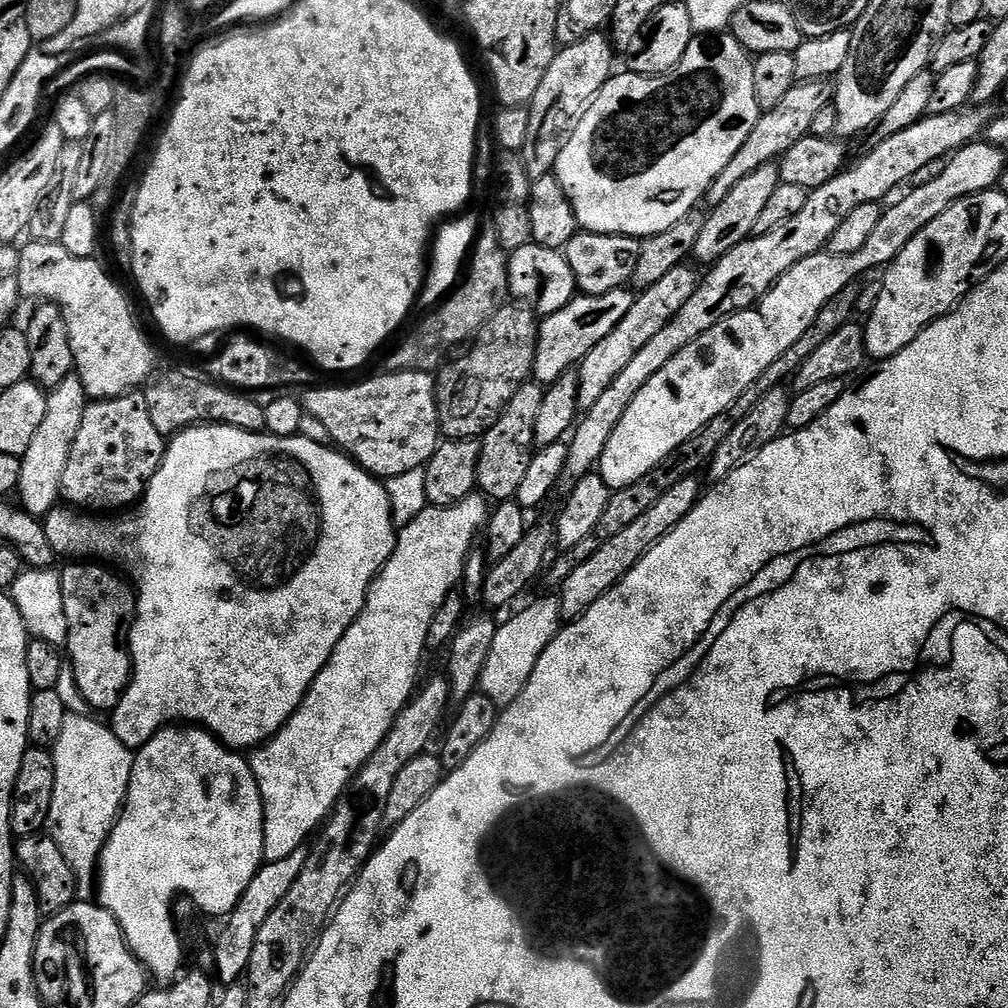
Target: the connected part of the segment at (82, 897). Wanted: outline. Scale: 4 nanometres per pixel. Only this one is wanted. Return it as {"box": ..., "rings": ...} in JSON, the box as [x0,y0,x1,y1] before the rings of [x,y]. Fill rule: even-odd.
{"box":[47,714,136,902],"rings":[[[70,714],[66,718],[66,722],[62,726],[62,734],[58,738],[58,742],[51,749],[54,758],[54,799],[50,801],[50,814],[48,815],[47,835],[54,838],[54,842],[58,842],[58,850],[62,850],[62,854],[66,857],[66,862],[70,862],[70,870],[74,870],[76,875],[76,900],[80,902],[88,902],[97,895],[98,888],[98,865],[100,863],[100,852],[104,849],[104,844],[108,840],[108,835],[112,833],[112,827],[116,824],[116,819],[120,817],[120,809],[124,806],[124,799],[128,797],[128,787],[130,786],[130,774],[134,770],[134,762],[136,761],[133,749],[124,745],[124,743],[112,733],[111,727],[107,723],[99,724],[96,720],[91,720],[88,716],[76,716]]]}

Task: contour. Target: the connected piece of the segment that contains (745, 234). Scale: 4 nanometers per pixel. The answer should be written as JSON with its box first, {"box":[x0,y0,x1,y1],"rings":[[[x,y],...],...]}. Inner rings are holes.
{"box":[691,162,780,266],"rings":[[[776,162],[760,166],[758,170],[754,170],[754,174],[742,178],[742,182],[738,182],[738,186],[734,186],[734,190],[730,190],[730,194],[707,213],[702,234],[698,234],[698,242],[694,242],[691,259],[697,260],[697,265],[711,266],[717,264],[726,254],[730,254],[734,246],[749,240],[758,217],[762,215],[762,209],[774,195],[774,190],[778,190],[780,183],[780,166]]]}

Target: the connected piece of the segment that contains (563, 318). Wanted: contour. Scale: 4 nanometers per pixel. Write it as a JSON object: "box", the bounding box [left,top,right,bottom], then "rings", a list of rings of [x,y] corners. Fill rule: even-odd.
{"box":[532,287,637,386],"rings":[[[627,287],[615,288],[601,296],[577,295],[566,307],[539,321],[540,333],[536,343],[536,357],[532,367],[535,383],[545,386],[552,384],[562,374],[573,371],[581,360],[626,318],[630,306],[634,306],[637,293]]]}

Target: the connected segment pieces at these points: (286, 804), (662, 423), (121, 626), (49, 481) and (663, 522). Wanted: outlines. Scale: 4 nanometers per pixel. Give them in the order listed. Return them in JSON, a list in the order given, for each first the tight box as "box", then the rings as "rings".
[{"box":[250,468,490,862],"rings":[[[423,468],[410,470],[410,474],[398,474],[394,478],[390,478],[386,481],[386,487],[388,489],[388,497],[392,503],[392,516],[396,519],[397,525],[403,526],[399,529],[396,537],[394,554],[390,554],[390,558],[384,563],[384,569],[380,571],[376,576],[376,581],[370,586],[368,600],[364,604],[364,609],[361,610],[358,618],[349,626],[346,634],[338,642],[334,654],[328,660],[328,665],[320,671],[318,678],[314,678],[310,690],[305,694],[303,702],[298,706],[298,710],[284,723],[284,728],[278,730],[278,734],[271,736],[265,744],[260,745],[250,756],[252,773],[258,782],[258,790],[262,794],[262,802],[264,803],[264,858],[267,862],[278,862],[278,858],[287,858],[290,854],[294,854],[294,850],[303,848],[309,843],[313,833],[331,816],[332,809],[336,807],[336,803],[340,801],[341,794],[352,783],[352,779],[359,774],[360,767],[372,757],[374,750],[378,750],[378,746],[386,738],[390,726],[398,718],[401,710],[406,707],[408,701],[412,699],[418,688],[416,675],[420,672],[420,659],[423,658],[424,652],[426,653],[426,649],[428,648],[430,622],[434,618],[438,606],[442,606],[442,602],[446,602],[448,595],[463,581],[464,563],[475,545],[472,543],[475,542],[476,535],[479,532],[481,535],[482,529],[488,523],[490,504],[480,494],[473,494],[462,498],[462,502],[458,502],[449,508],[433,508],[429,506],[428,499],[426,498],[426,474]]]},{"box":[598,142,1006,490],"rings":[[[973,142],[964,148],[959,148],[957,152],[947,157],[940,176],[930,177],[925,184],[918,185],[913,192],[905,191],[903,193],[905,196],[897,204],[889,203],[887,205],[889,208],[883,209],[878,226],[874,229],[874,235],[870,238],[870,242],[866,242],[866,246],[862,246],[862,250],[849,256],[839,256],[825,250],[810,258],[802,258],[798,266],[782,274],[782,278],[760,299],[756,307],[748,309],[747,312],[736,312],[722,322],[710,326],[710,330],[706,330],[706,334],[690,342],[690,346],[686,346],[682,354],[670,358],[670,362],[666,362],[666,366],[662,366],[662,370],[658,370],[658,374],[654,374],[654,378],[650,378],[650,382],[646,382],[646,386],[638,390],[634,402],[630,402],[629,408],[626,409],[626,414],[622,414],[622,422],[618,422],[614,434],[610,434],[610,442],[606,442],[606,450],[602,450],[598,469],[606,486],[615,490],[638,482],[638,478],[650,474],[650,470],[654,470],[658,462],[662,462],[667,456],[671,456],[674,450],[678,450],[682,442],[695,440],[696,435],[706,426],[706,422],[726,412],[749,386],[758,382],[758,378],[762,378],[762,374],[766,374],[766,370],[774,366],[778,358],[782,358],[782,354],[786,354],[786,350],[796,345],[798,338],[802,338],[802,334],[810,330],[814,318],[818,318],[823,308],[838,293],[846,290],[846,286],[856,284],[859,276],[863,272],[870,271],[871,268],[883,269],[891,264],[894,258],[898,258],[898,254],[902,254],[902,250],[906,250],[906,242],[910,242],[910,238],[914,238],[914,234],[918,234],[922,226],[930,226],[930,222],[934,222],[934,218],[938,218],[938,214],[942,214],[942,210],[946,210],[954,202],[979,192],[995,189],[999,185],[1000,175],[1006,171],[1004,156],[1006,156],[1005,149],[997,148],[996,145],[987,142]]]},{"box":[60,562,137,714],"rings":[[[68,562],[60,572],[62,582],[62,606],[66,606],[66,626],[68,642],[66,656],[70,661],[70,680],[76,683],[80,696],[92,708],[104,714],[122,702],[128,685],[132,683],[132,623],[136,621],[137,593],[133,585],[123,575],[115,576],[111,567],[100,562]]]},{"box":[18,374,90,518],"rings":[[[73,374],[67,376],[62,382],[58,382],[56,388],[48,392],[46,402],[46,419],[42,421],[42,427],[36,431],[30,450],[20,457],[22,474],[20,475],[20,487],[18,489],[19,503],[29,515],[43,518],[50,509],[61,503],[60,487],[62,486],[62,474],[66,471],[66,461],[70,459],[70,446],[74,446],[74,438],[78,438],[78,430],[82,427],[82,414],[86,414],[90,397],[82,386],[79,376]]]},{"box":[558,476,702,622],"rings":[[[691,476],[678,482],[678,486],[671,490],[666,490],[666,494],[662,494],[662,498],[658,498],[658,502],[654,502],[654,506],[650,506],[650,510],[646,510],[642,518],[635,520],[631,526],[626,526],[622,534],[614,534],[610,542],[598,546],[598,550],[594,550],[594,554],[590,554],[590,558],[586,558],[586,562],[582,562],[582,566],[578,566],[578,570],[574,570],[574,574],[564,580],[558,589],[558,595],[560,614],[565,621],[571,622],[586,614],[586,610],[590,610],[590,606],[594,606],[598,598],[608,593],[661,538],[670,534],[674,526],[678,526],[678,522],[682,522],[682,518],[690,514],[690,510],[694,510],[702,495],[698,481],[696,476]]]}]

